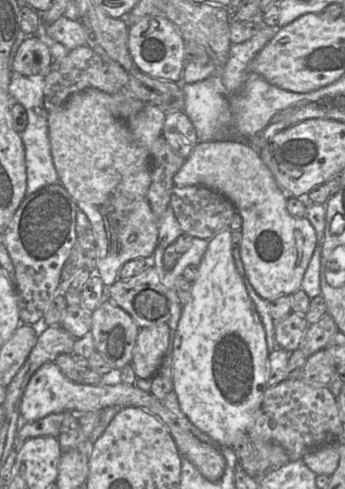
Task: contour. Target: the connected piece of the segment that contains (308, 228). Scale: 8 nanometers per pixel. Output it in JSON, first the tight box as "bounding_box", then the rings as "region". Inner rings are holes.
{"bounding_box":[173,140,318,301],"region":[[[214,140],[214,141],[204,142],[204,143],[197,143],[195,148],[188,156],[188,158],[185,160],[180,170],[174,175],[173,183],[175,186],[178,187],[194,186],[194,185],[205,186],[207,188],[210,188],[220,193],[233,204],[233,206],[236,209],[236,212],[242,218],[242,227],[241,227],[242,239],[240,242],[239,251],[244,266],[244,270],[245,270],[245,275],[248,278],[255,292],[262,299],[266,301],[272,301],[273,299],[279,296],[293,295],[296,291],[301,289],[301,284],[302,284],[305,271],[311,260],[313,252],[318,245],[316,232],[306,217],[295,218],[288,213],[286,208],[286,203],[288,198],[286,198],[282,193],[282,189],[277,185],[271,171],[263,162],[263,160],[259,156],[258,151],[255,148],[250,146],[245,140]]]}

